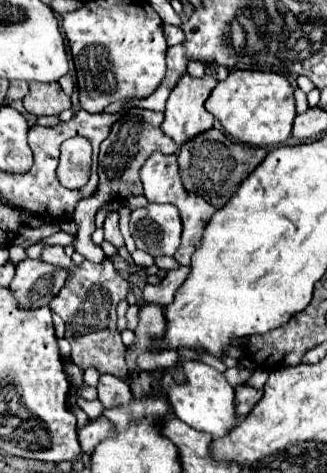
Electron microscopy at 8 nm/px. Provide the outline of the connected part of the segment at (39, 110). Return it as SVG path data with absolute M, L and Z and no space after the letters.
M31 81L23 105L33 115L59 115L61 111L71 109L71 99L63 93L59 83Z

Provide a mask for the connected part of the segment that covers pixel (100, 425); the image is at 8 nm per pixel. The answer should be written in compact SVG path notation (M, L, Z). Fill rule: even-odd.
M99 417L99 419L93 419L87 427L83 427L83 431L79 433L79 443L81 443L81 449L85 453L91 453L95 449L95 445L105 439L105 437L111 437L113 435L113 429L111 425Z

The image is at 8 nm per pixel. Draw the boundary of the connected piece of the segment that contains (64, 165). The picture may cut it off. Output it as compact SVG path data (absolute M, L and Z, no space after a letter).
M73 137L60 146L56 170L60 183L71 190L87 185L91 173L91 143L83 137Z

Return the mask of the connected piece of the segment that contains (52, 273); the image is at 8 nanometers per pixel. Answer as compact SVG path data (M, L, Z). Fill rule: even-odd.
M23 259L17 265L17 273L11 281L11 293L19 299L21 307L27 309L35 309L35 307L43 307L49 305L49 301L59 293L59 289L65 285L69 277L69 271L51 263L43 263L43 259Z

